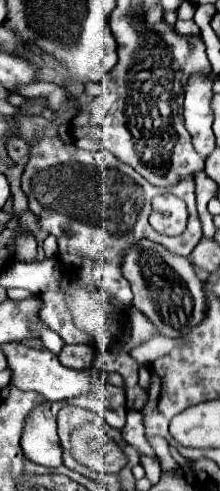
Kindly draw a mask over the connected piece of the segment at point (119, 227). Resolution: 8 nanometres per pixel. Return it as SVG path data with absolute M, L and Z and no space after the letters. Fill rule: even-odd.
M44 136L44 138L36 138L36 142L32 144L30 160L28 160L26 166L28 166L28 170L24 168L24 174L22 174L22 190L28 196L28 208L38 216L40 226L44 230L48 230L52 236L56 236L58 248L60 248L58 250L58 260L60 260L60 264L64 264L64 270L66 272L78 272L78 270L74 270L74 264L80 262L80 258L90 258L92 256L92 262L100 264L98 266L96 288L106 292L112 300L118 300L118 304L122 308L130 306L130 302L132 302L130 282L126 282L126 278L122 274L124 254L126 254L126 250L130 246L138 244L142 238L148 238L152 242L158 242L158 244L166 246L166 250L170 250L172 254L190 256L194 246L202 238L202 226L196 202L194 202L194 180L192 180L192 176L180 180L180 184L174 188L174 194L186 202L188 226L186 226L184 234L170 238L170 236L160 236L159 233L154 232L148 221L148 216L152 214L152 200L154 200L154 196L162 194L164 190L148 184L132 166L120 162L110 152L106 152L106 150L104 152L88 152L88 150L82 150L82 148L78 148L74 144L64 144L60 138ZM108 226L114 226L114 234L110 234Z

